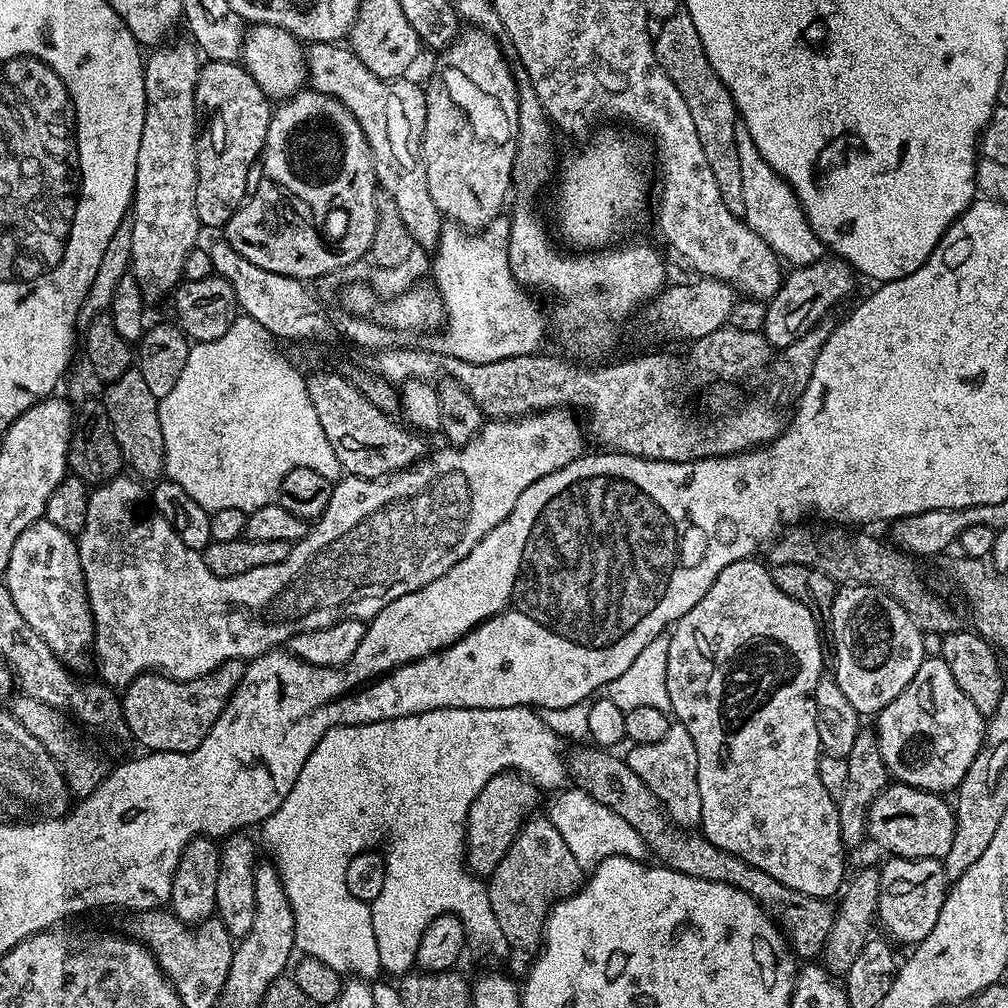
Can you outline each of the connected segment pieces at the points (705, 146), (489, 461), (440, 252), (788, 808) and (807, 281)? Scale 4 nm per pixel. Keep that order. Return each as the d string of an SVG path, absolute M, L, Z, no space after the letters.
M679 10L672 17L664 19L661 30L654 37L654 43L662 70L666 70L670 82L678 86L686 106L690 106L690 118L694 118L694 127L698 129L698 142L702 142L702 150L706 150L706 162L710 162L710 170L714 170L718 190L722 190L722 202L726 202L733 214L743 217L746 202L742 199L742 169L738 163L736 145L736 104L718 74L714 74L714 66L710 66L706 50L702 50L702 38L698 38L698 30L690 14Z
M549 408L546 412L530 412L526 416L515 418L492 418L470 442L459 446L444 446L441 452L436 452L433 456L432 453L425 455L423 460L416 461L411 468L401 468L391 476L367 480L361 476L345 475L333 483L330 502L320 515L320 519L309 527L308 533L301 540L297 540L289 547L286 558L282 558L282 562L274 562L274 566L258 566L254 570L246 570L246 574L237 576L219 576L211 572L203 555L197 549L186 546L186 542L178 538L170 522L166 522L166 518L162 518L159 512L153 509L146 488L144 492L143 483L135 479L127 480L127 475L121 474L106 484L93 487L86 506L86 522L78 533L76 553L80 556L88 605L92 611L94 656L95 659L96 656L100 659L101 678L106 683L113 684L108 686L117 688L116 690L127 688L134 678L145 674L168 676L171 680L193 680L215 672L228 660L247 662L258 656L264 656L267 652L287 645L293 636L303 632L329 628L340 620L371 621L373 616L377 616L382 609L390 606L390 602L402 598L402 594L410 594L414 590L425 588L427 584L434 582L434 578L442 578L442 574L446 574L450 566L466 558L466 554L470 554L470 550L474 550L474 546L478 546L478 542L482 542L482 538L486 538L486 534L490 534L490 530L494 530L494 526L501 524L510 514L510 510L514 510L514 502L518 502L518 494L522 494L526 486L534 486L538 478L546 478L546 474L554 470L562 470L562 466L570 466L570 462L585 455L584 432L571 414L573 415L568 408Z
M507 219L493 220L479 234L469 234L459 226L453 229L441 235L434 252L434 283L444 303L448 328L438 344L439 351L471 364L533 355L544 340L544 316L512 276Z
M756 558L730 562L730 566L726 566L726 570L722 570L722 574L718 574L718 578L714 578L710 590L706 590L706 594L702 594L700 601L696 603L685 616L676 621L674 627L671 629L670 658L666 658L666 691L670 693L670 706L672 707L671 715L675 717L679 723L684 724L686 730L690 730L690 738L694 738L694 750L698 754L698 794L702 794L702 814L700 815L699 827L702 829L704 837L714 846L718 846L722 850L726 850L730 854L742 858L747 864L754 866L758 870L770 874L770 878L778 878L778 882L782 882L782 886L786 886L790 890L798 890L807 896L832 898L832 895L835 897L846 884L846 875L844 876L844 855L846 855L846 849L842 842L842 830L838 830L837 797L831 796L826 790L826 786L822 786L822 778L818 778L818 762L822 755L822 749L818 734L818 722L816 721L815 691L818 689L818 684L825 675L825 672L824 652L820 649L820 628L816 625L815 619L817 620L817 617L814 615L811 608L808 608L802 602L798 602L794 598L790 598L790 594L782 594L782 590L778 590L778 586L774 586L774 578L772 577L767 563L761 562L761 564L759 564Z
M825 258L810 266L793 267L784 277L784 282L766 304L766 318L762 329L773 349L789 348L798 338L802 338L811 328L825 319L824 315L839 300L844 300L852 292L854 269L839 258Z

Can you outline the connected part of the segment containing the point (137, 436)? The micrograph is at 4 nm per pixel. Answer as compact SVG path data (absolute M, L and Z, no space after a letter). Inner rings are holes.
M133 366L122 374L122 378L111 381L102 395L106 414L110 414L110 426L114 442L122 454L125 465L137 472L137 477L152 482L164 472L164 443L162 442L162 422L160 421L160 402L150 394L142 378L139 367Z

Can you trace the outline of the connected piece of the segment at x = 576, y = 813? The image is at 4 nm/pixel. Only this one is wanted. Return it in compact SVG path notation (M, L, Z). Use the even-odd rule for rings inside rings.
M566 788L556 794L561 796L553 798L552 805L546 809L546 815L554 830L562 834L566 846L570 846L570 854L578 858L584 869L591 870L611 856L625 856L639 861L645 859L644 840L638 834L638 830L634 830L634 826L630 826L630 822L622 818L622 814L614 814L610 806L602 806L602 802L590 798L590 794L586 794L581 788Z

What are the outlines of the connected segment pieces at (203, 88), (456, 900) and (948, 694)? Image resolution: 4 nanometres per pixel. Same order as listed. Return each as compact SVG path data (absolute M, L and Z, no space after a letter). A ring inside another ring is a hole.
M208 60L201 67L196 102L208 115L196 138L196 209L205 229L220 230L249 195L248 175L261 159L274 108L243 63L231 60Z
M528 706L522 708L443 708L442 710L426 710L422 714L410 714L406 718L390 718L369 724L337 724L335 728L331 728L318 742L318 746L314 746L310 758L306 758L298 774L298 782L294 782L290 794L286 794L286 802L282 802L282 806L278 806L278 810L274 810L271 818L264 821L262 825L264 844L272 855L269 856L271 863L276 865L276 872L280 876L282 886L286 890L286 898L290 902L290 910L294 914L295 949L305 957L316 958L341 974L355 974L361 979L374 980L380 976L378 974L381 965L388 973L398 978L407 975L415 967L417 944L426 926L435 917L452 912L463 922L465 943L470 952L490 954L496 958L509 955L510 946L506 942L506 936L499 929L498 918L494 915L487 885L483 879L473 876L473 873L467 870L466 837L470 806L474 798L482 794L482 786L486 786L490 778L509 770L523 770L526 776L534 778L537 785L545 789L546 787L559 789L560 780L569 779L566 756L563 751L560 753L560 745L562 744L557 735L540 721L539 711ZM383 840L386 840L384 848L382 847L386 882L378 898L371 901L369 905L367 901L357 900L350 894L346 885L346 869L359 852L375 849L380 846L376 844L382 843Z
M925 658L922 666L918 666L918 674L910 678L906 690L902 690L894 702L887 704L875 720L876 741L889 777L897 784L914 786L927 792L948 794L951 788L952 791L959 789L966 770L970 770L984 744L985 713L980 712L978 706L974 706L974 702L962 692L962 686L958 686L958 682L954 682L954 674L950 674L950 666L939 658Z

